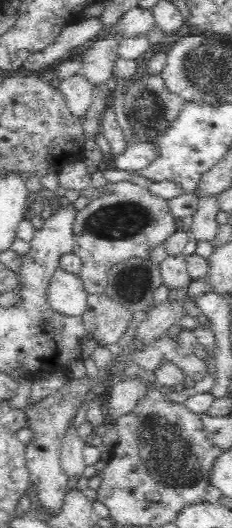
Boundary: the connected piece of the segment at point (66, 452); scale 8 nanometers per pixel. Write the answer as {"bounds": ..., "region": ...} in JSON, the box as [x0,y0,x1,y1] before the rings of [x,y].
{"bounds":[61,421,86,477],"region":[[[72,421],[61,443],[61,468],[68,477],[80,477],[84,473],[86,462],[83,458],[83,447],[86,441],[80,438]]]}

